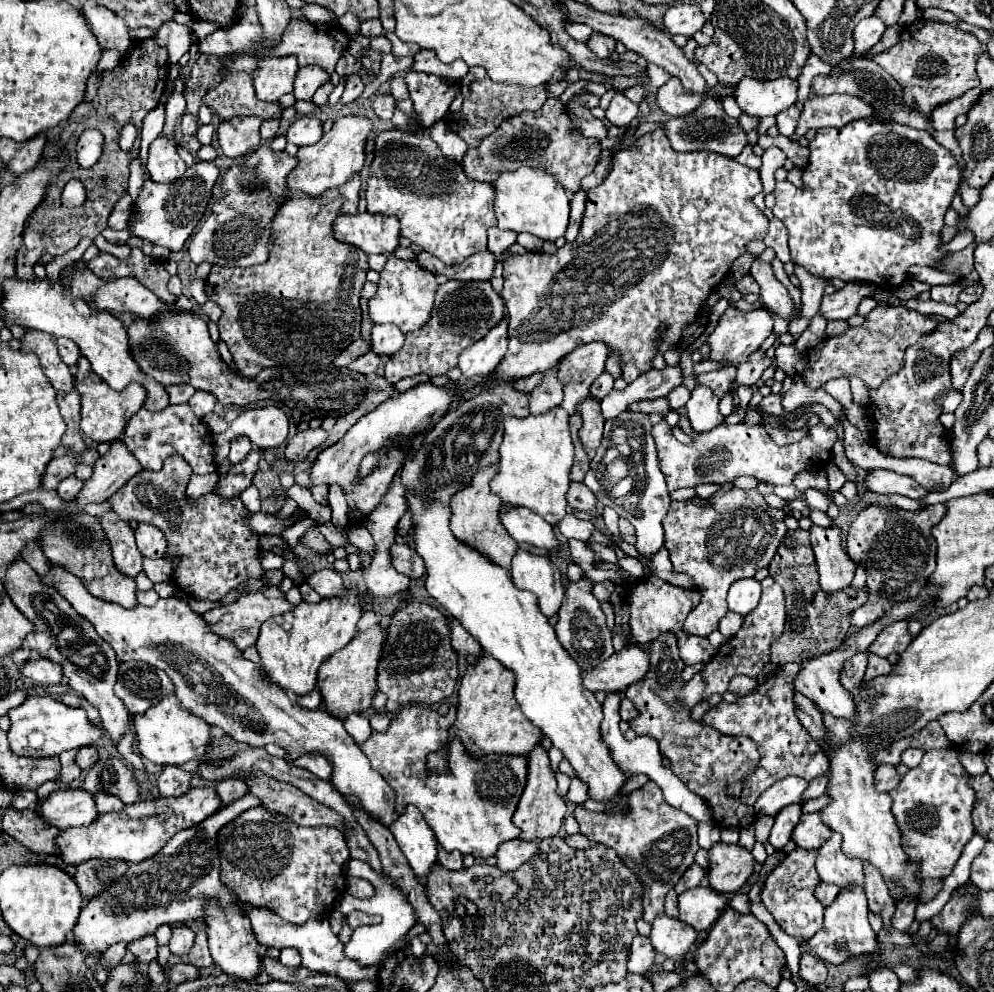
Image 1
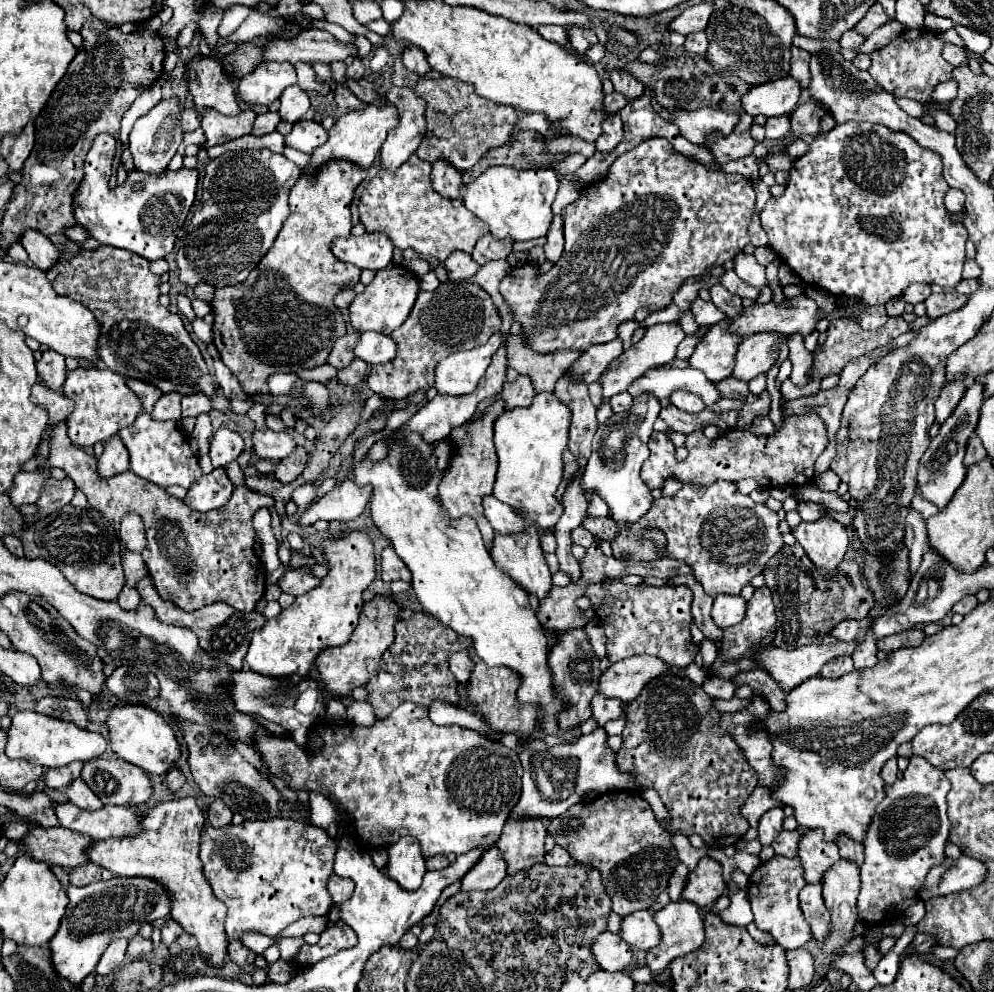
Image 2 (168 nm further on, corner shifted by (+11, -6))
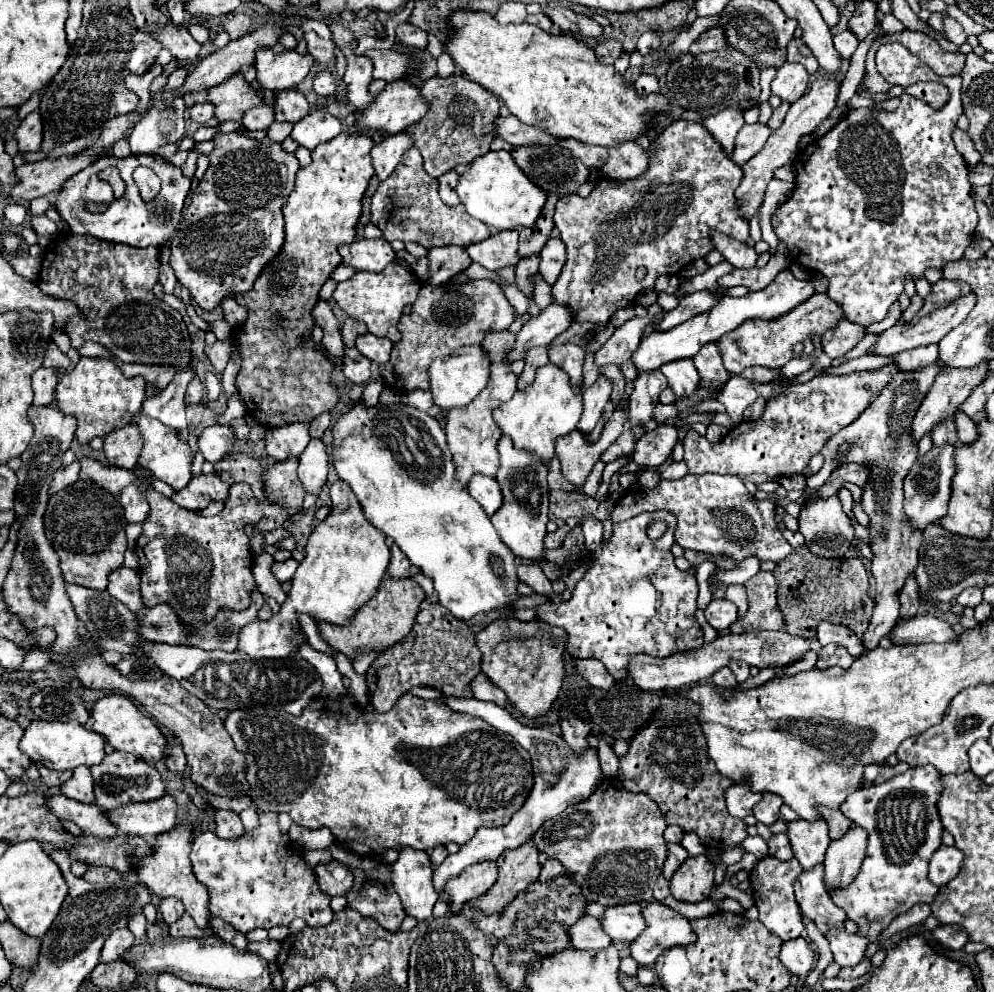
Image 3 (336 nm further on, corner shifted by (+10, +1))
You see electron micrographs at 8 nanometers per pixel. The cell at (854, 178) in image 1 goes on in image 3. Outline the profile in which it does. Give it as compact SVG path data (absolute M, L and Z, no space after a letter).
M952 75L952 77L942 77L942 83L950 87L950 103L944 105L940 111L934 111L932 107L928 107L924 101L910 97L910 95L900 95L900 105L894 111L876 111L876 109L852 109L848 111L848 115L832 129L828 131L824 137L820 137L818 141L810 143L804 151L800 151L796 155L796 159L802 159L794 163L796 167L796 189L790 195L790 199L786 203L782 203L778 207L778 211L772 217L772 227L778 235L778 239L782 239L788 247L788 253L792 255L792 259L800 265L804 265L806 269L818 271L820 275L824 275L830 281L828 287L828 295L842 305L846 319L858 323L858 325L872 325L876 321L882 321L888 313L888 307L898 299L898 295L904 291L904 277L908 273L912 273L916 279L924 275L924 271L928 267L944 267L950 261L956 261L964 255L966 247L972 243L972 237L976 233L976 225L978 225L978 215L974 209L974 199L970 197L972 185L968 181L968 165L962 159L962 155L954 149L954 141L952 141L952 133L956 129L956 121L962 115L962 101L960 101L960 75Z

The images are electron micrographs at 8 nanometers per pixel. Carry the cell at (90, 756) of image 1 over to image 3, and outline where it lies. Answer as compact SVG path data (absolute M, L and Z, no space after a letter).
M40 767L40 775L42 775L42 783L46 783L46 787L60 787L68 777L72 777L72 771L52 771L46 767Z

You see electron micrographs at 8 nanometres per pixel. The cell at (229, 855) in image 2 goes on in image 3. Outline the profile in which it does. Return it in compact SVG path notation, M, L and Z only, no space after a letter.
M260 813L260 827L248 831L238 841L224 841L212 831L198 833L192 841L190 859L196 879L202 885L206 885L210 891L210 915L224 919L240 933L248 933L256 927L272 929L276 925L290 925L292 919L296 917L302 917L310 927L320 927L320 925L328 925L334 917L330 909L330 895L324 895L318 889L318 879L314 869L304 865L302 853L298 853L292 847L288 835L280 833L276 813Z

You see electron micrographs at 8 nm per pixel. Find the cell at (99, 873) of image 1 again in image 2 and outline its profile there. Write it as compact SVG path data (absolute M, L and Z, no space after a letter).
M83 864L83 866L75 866L71 870L67 870L69 874L69 882L73 886L87 886L91 882L99 882L99 880L107 880L107 878L113 878L113 874L109 870L103 870L101 866L95 866L95 864Z

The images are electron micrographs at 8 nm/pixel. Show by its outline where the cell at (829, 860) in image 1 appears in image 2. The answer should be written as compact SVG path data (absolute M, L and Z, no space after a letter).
M803 830L803 838L799 842L799 858L803 862L807 884L821 882L823 874L841 860L837 844L823 840L823 830Z

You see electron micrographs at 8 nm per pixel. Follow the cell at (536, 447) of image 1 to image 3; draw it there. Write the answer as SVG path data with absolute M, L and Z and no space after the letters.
M546 363L536 371L536 379L522 389L516 389L514 397L494 409L494 419L502 433L510 435L514 447L530 449L544 463L554 457L554 441L576 429L582 415L582 389L576 389L566 371L560 371L554 363Z

